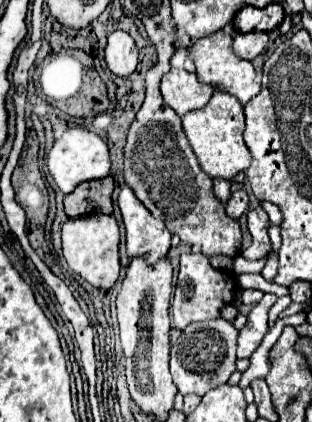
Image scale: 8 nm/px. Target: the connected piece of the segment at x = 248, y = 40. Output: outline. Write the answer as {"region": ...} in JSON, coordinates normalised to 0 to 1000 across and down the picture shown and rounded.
{"region":[[[795,76],[795,81],[750,85],[750,123],[756,123],[756,133],[769,133],[782,142],[821,137],[846,118],[853,104],[859,104],[853,76]]]}

